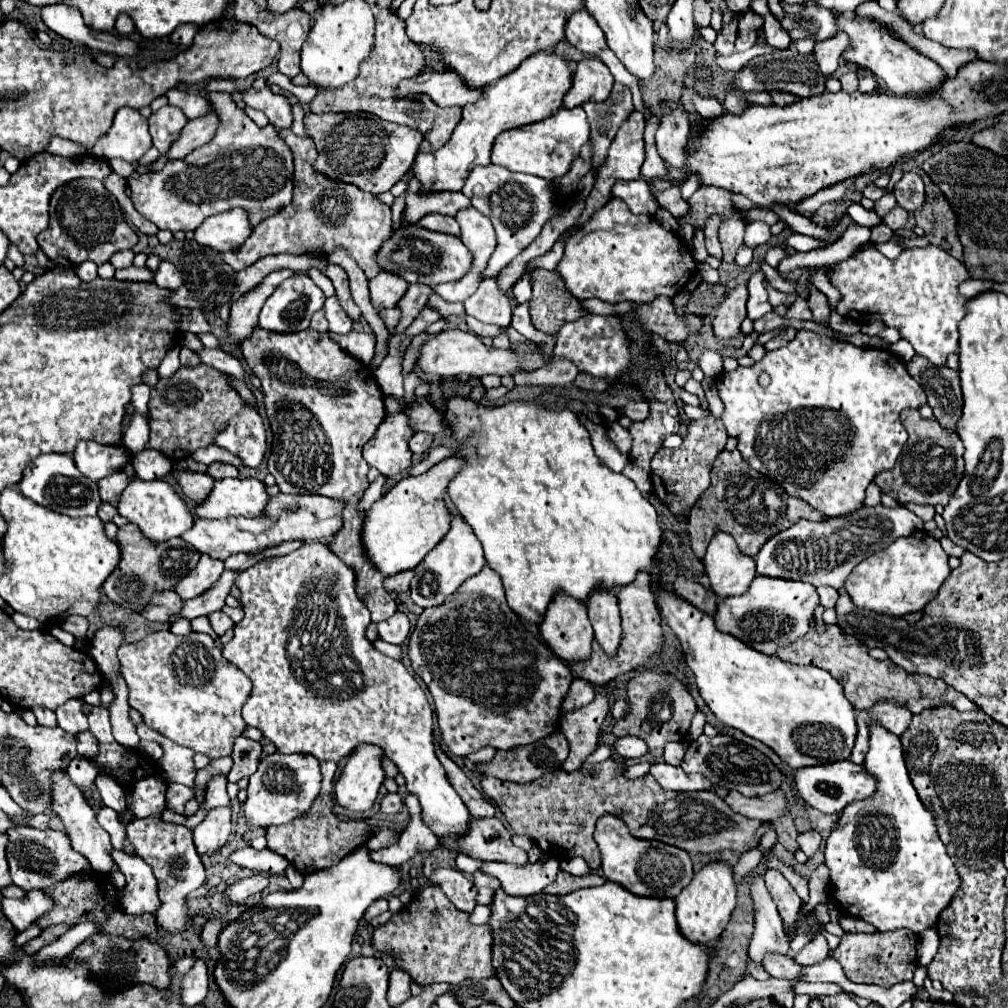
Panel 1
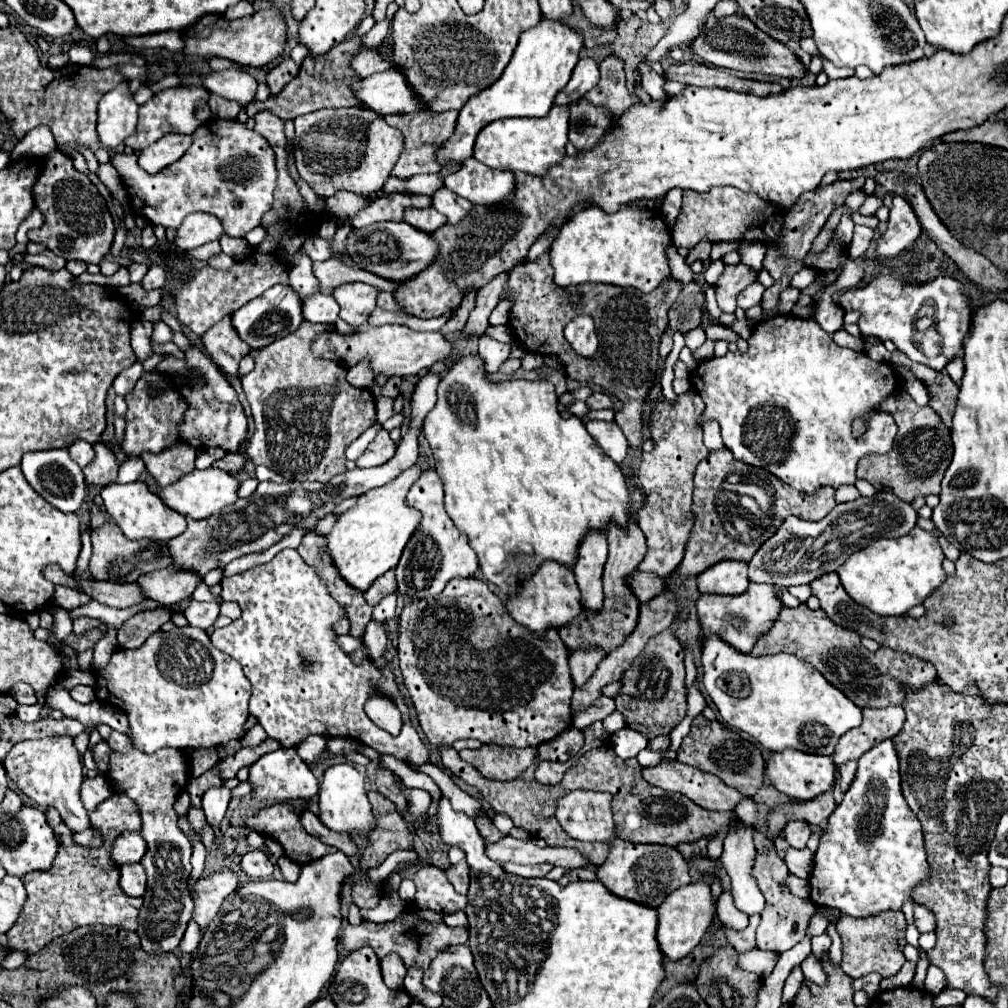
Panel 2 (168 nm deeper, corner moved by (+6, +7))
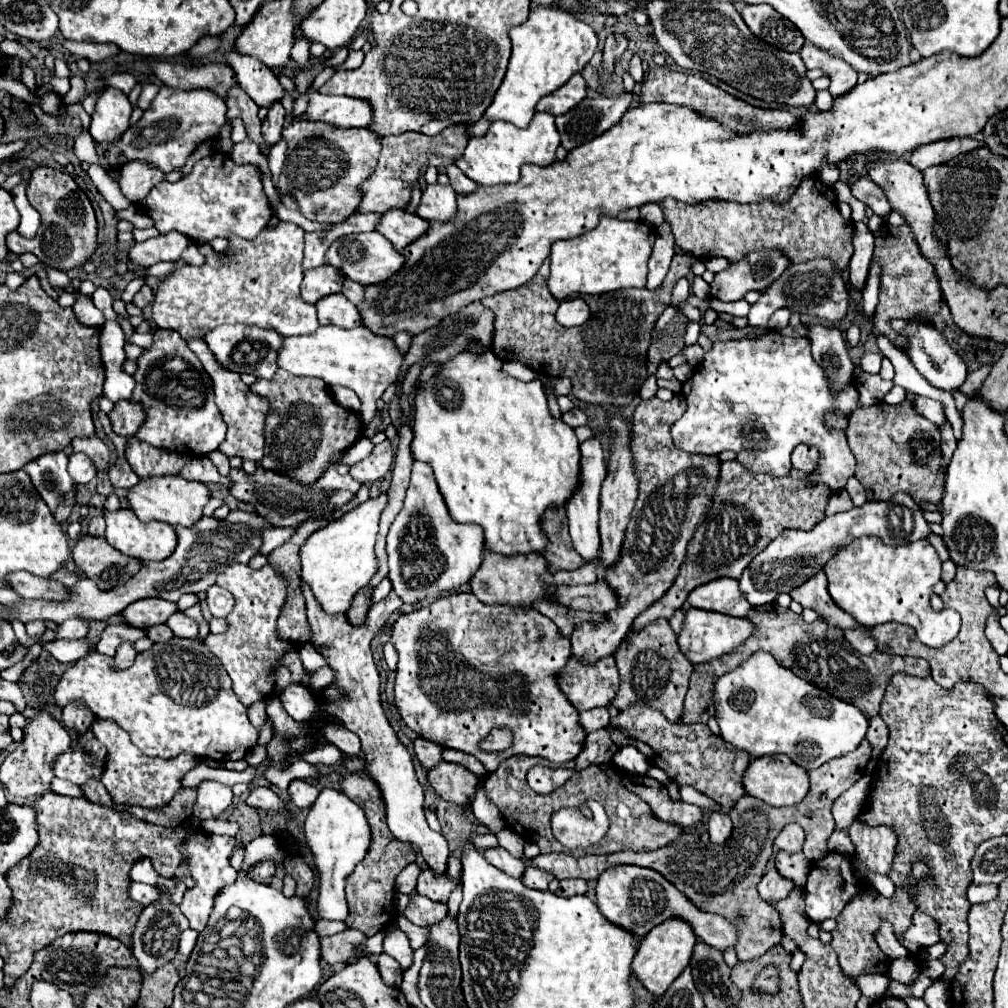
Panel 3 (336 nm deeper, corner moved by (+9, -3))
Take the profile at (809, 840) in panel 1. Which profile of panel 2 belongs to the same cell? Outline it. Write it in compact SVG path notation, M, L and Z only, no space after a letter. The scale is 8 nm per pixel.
M792 820L784 828L784 836L792 848L806 848L810 834L810 826L804 820Z

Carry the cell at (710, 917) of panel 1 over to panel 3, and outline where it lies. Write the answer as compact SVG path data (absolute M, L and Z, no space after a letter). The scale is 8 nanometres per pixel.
M667 920L659 926L655 926L655 930L651 930L639 944L639 950L633 958L631 964L631 972L633 976L643 984L643 988L653 996L653 998L661 998L665 994L665 990L671 986L671 982L685 970L685 966L689 964L689 958L693 954L693 946L695 946L697 938L691 930L691 926L683 920Z

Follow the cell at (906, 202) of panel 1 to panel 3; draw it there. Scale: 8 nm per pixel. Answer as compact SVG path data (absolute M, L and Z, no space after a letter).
M871 264L869 270L869 278L863 290L863 314L867 318L871 318L875 314L875 306L877 306L877 294L879 294L879 264Z

